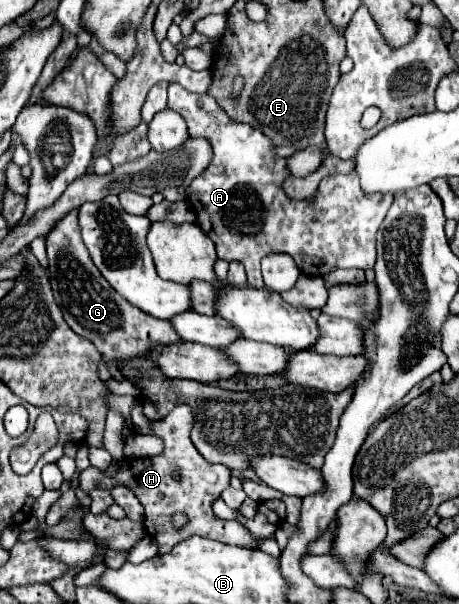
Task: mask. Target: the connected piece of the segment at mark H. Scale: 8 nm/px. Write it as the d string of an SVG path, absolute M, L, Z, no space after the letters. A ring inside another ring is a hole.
M178 404L165 418L152 422L152 430L156 436L160 436L166 444L164 452L154 458L140 458L140 460L124 460L120 466L120 474L114 478L106 478L104 472L96 470L94 466L86 468L80 474L80 486L84 492L90 492L94 488L104 488L112 490L112 486L122 484L128 486L138 500L142 502L146 516L144 516L144 526L148 534L156 540L158 552L168 554L176 544L192 538L192 536L204 536L210 540L218 540L224 544L232 546L242 546L242 548L258 548L258 540L252 536L252 532L238 524L238 522L228 522L220 520L212 512L212 502L222 494L224 488L230 486L230 470L222 464L210 464L206 462L200 452L194 448L190 439L190 430L192 430L194 417L192 408L187 404ZM180 438L180 440L178 440ZM190 454L190 456L188 456ZM178 470L182 474L180 480L172 478L172 472ZM174 512L188 512L190 514L190 524L182 530L174 530L170 516Z

